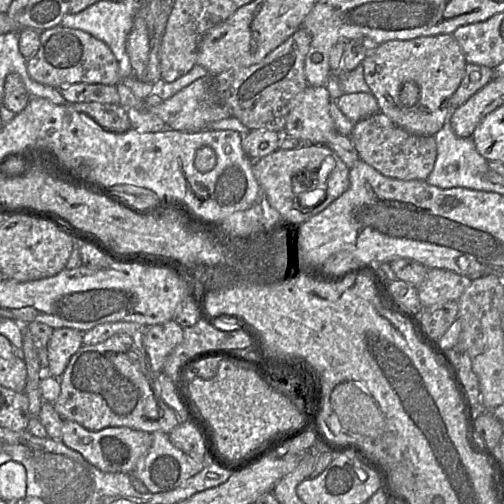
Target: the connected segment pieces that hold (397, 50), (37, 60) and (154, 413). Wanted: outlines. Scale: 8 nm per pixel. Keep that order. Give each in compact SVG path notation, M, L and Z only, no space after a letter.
M439 34L378 44L361 64L365 82L377 100L379 113L386 115L396 125L410 133L434 136L449 119L451 114L449 100L461 83L467 62L453 35Z
M61 25L40 32L40 47L37 53L27 60L27 72L34 81L57 89L75 83L116 86L120 82L118 62L105 43L87 32Z
M118 333L101 343L82 345L71 357L59 378L61 392L53 407L63 420L76 422L89 431L128 427L169 433L179 425L179 417L161 398L156 375L133 339Z

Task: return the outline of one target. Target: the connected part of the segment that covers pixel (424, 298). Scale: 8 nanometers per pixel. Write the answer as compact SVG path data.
M429 269L425 280L417 287L423 308L457 300L470 285L471 279L445 269Z

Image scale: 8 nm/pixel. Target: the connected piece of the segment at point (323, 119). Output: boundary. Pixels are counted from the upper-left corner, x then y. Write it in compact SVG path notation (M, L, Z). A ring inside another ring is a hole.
M307 86L294 100L294 107L286 117L283 137L302 139L307 144L327 144L330 136L338 133L330 114L332 98L326 86Z

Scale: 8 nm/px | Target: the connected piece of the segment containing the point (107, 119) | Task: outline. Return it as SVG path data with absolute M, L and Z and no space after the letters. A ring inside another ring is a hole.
M98 102L71 103L72 108L93 119L102 128L116 133L123 133L131 128L126 109L119 104Z

